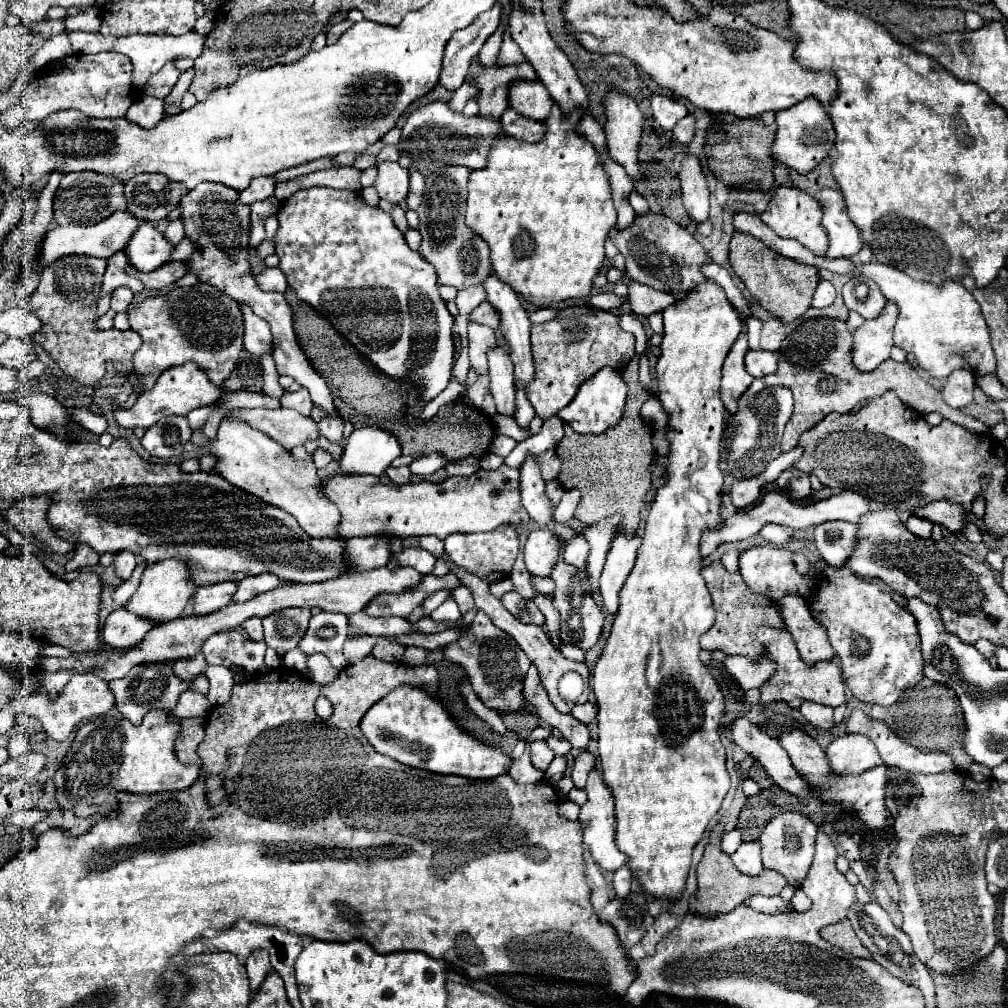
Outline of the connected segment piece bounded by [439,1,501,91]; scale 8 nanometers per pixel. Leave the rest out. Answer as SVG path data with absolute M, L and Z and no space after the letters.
M497 1L497 5L489 13L481 13L481 17L473 21L473 25L459 29L457 33L451 35L443 53L440 85L449 91L463 85L471 57L477 55L487 37L497 31L499 21L501 21L501 5Z

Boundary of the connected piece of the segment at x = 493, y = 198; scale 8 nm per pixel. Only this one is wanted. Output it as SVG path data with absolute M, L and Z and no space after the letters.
M555 103L551 115L543 121L545 135L541 141L527 143L511 135L495 137L487 167L475 169L469 175L467 225L487 241L495 275L535 307L549 307L551 303L589 295L593 277L599 273L605 259L603 243L617 223L609 175L605 173L601 153L575 131L583 117L581 113L581 109L563 113Z

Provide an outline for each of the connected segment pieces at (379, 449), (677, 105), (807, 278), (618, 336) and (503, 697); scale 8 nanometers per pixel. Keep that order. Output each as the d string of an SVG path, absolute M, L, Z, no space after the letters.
M363 427L349 435L339 459L339 469L343 475L379 477L399 455L401 447L391 433L377 427Z
M653 93L651 95L651 111L653 111L653 119L663 127L663 129L673 129L673 125L685 117L687 107L681 101L675 101L671 97Z
M735 233L729 247L729 263L735 275L745 283L751 297L773 317L777 317L783 325L789 325L793 319L801 317L809 307L819 281L817 269L787 259L771 251L763 241L755 239L747 233Z
M567 307L555 321L531 327L531 349L535 381L529 385L529 401L545 421L563 409L577 393L579 385L593 377L601 367L623 369L635 355L635 339L621 331L619 321L609 311L595 307Z
M479 611L471 623L471 631L467 637L461 637L455 643L449 643L443 647L443 657L459 663L473 685L473 691L479 695L479 699L495 709L495 711L517 711L525 705L521 697L521 677L525 677L531 661L525 657L525 651L501 629L493 625L493 621L487 617L487 613Z

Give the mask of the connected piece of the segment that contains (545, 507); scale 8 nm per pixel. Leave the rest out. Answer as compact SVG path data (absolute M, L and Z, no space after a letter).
M527 455L527 459L521 465L521 501L533 517L533 521L553 521L553 507L545 491L545 481L541 477L541 465L537 461L537 455Z

